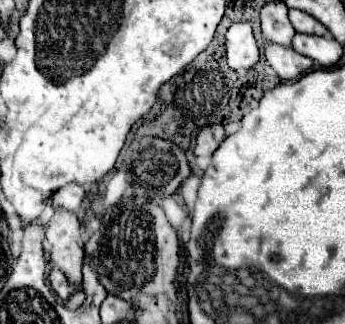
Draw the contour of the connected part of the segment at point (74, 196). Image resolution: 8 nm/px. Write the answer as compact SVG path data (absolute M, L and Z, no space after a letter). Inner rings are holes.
M68 183L66 187L62 187L62 191L56 191L54 193L54 201L52 201L52 209L56 205L64 207L64 209L80 209L82 205L82 199L86 197L86 191L84 187L78 187L78 183Z

